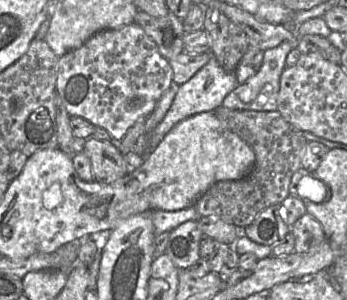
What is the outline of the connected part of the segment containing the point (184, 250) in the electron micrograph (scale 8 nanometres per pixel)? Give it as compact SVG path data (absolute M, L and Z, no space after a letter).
M189 220L170 232L165 253L178 269L187 269L199 258L199 244L204 236L198 221Z

